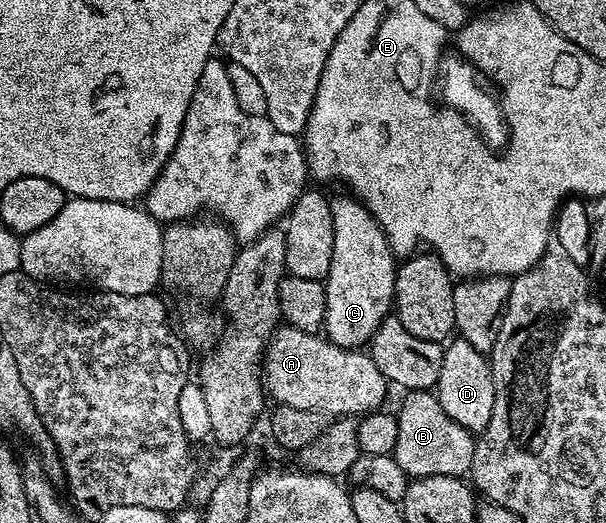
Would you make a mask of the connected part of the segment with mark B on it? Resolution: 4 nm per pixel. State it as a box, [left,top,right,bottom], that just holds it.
[392,390,474,477]

